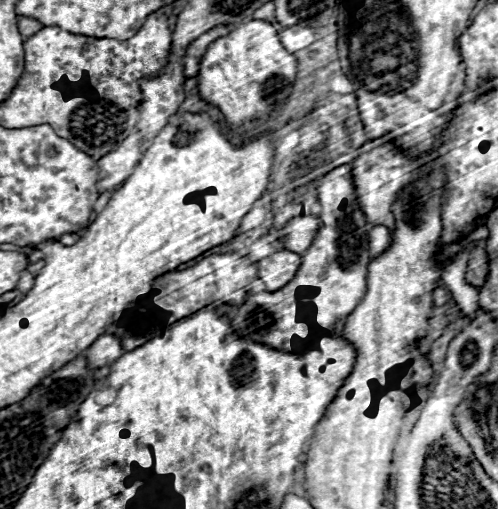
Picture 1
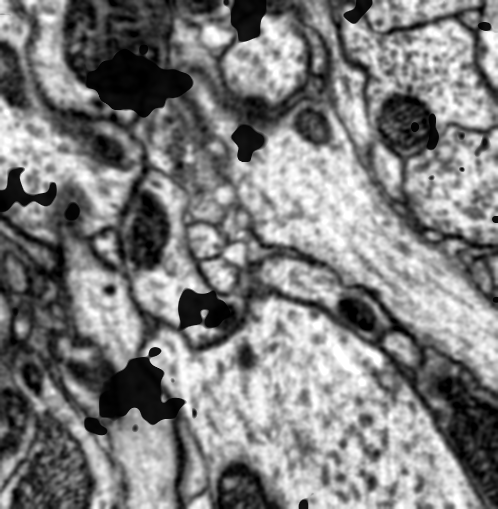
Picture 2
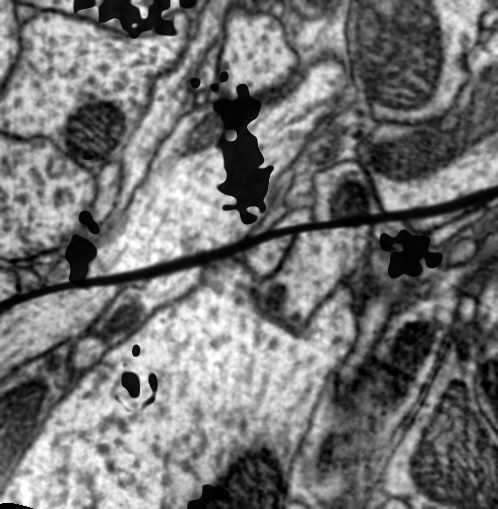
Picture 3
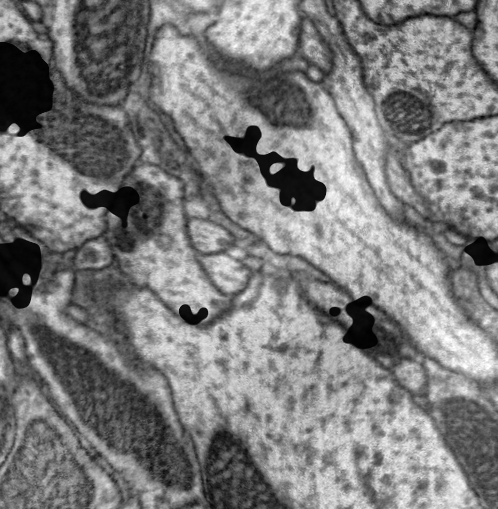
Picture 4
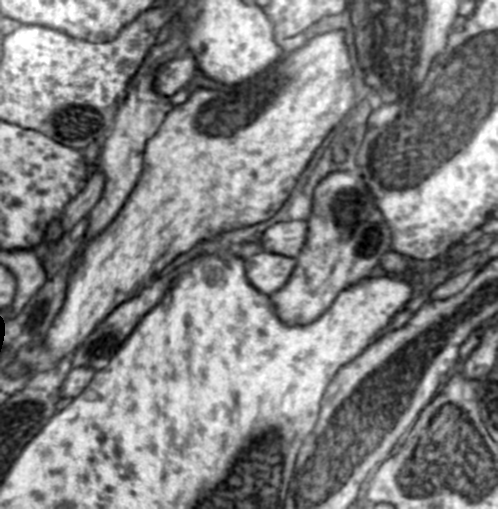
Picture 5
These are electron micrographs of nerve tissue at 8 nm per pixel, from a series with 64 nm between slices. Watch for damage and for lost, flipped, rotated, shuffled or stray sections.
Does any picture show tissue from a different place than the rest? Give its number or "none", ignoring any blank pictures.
none

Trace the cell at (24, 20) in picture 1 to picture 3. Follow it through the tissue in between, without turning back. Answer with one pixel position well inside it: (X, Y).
(25, 13)

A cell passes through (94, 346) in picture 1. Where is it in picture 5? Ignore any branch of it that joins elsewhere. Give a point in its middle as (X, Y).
(74, 384)

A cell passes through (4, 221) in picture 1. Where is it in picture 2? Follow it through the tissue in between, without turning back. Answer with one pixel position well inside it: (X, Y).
(472, 199)

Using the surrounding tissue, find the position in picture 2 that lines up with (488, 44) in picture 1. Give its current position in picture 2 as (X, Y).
(0, 29)

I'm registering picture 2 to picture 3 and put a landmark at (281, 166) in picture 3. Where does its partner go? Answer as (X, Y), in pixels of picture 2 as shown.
(223, 178)

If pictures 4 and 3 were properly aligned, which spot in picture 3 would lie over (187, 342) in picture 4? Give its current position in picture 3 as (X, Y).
(308, 339)

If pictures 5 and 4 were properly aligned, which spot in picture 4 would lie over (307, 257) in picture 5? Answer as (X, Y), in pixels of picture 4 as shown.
(185, 253)

